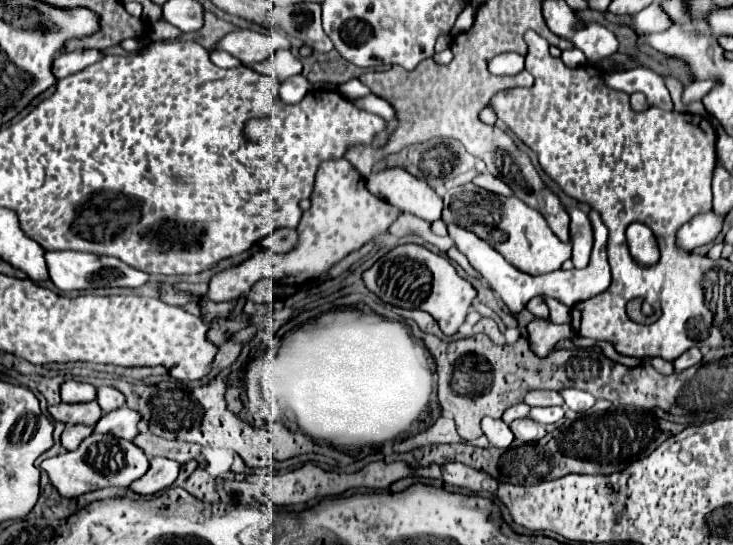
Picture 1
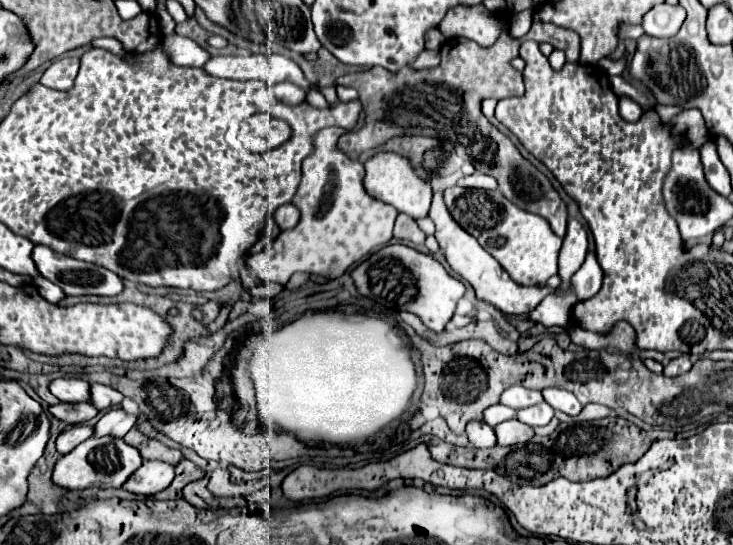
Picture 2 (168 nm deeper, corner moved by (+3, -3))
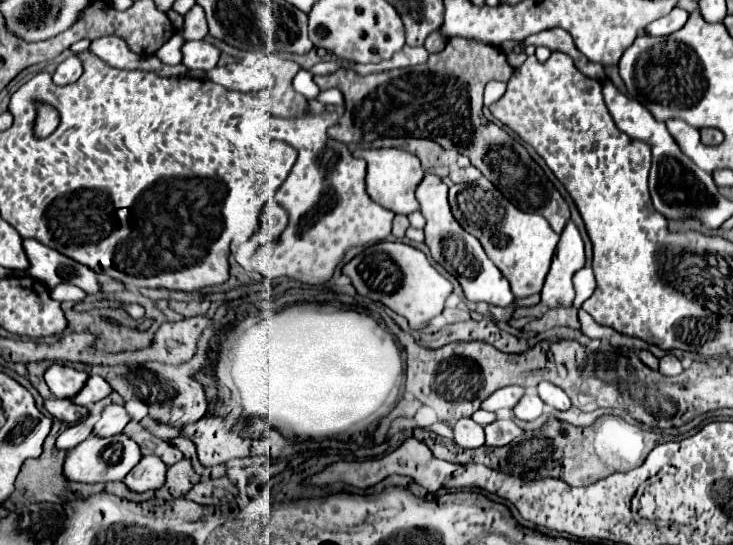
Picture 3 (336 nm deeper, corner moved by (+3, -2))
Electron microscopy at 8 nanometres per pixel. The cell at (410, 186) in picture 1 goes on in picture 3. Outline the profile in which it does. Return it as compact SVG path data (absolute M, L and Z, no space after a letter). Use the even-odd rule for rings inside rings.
M376 148L376 150L356 150L354 156L364 158L368 162L366 190L374 202L392 210L394 214L410 214L420 208L414 190L424 178L424 170L414 154L400 148Z

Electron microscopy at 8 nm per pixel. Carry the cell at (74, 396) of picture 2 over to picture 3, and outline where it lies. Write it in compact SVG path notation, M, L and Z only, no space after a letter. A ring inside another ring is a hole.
M54 362L46 374L44 374L44 380L48 384L48 388L58 396L58 398L74 398L82 386L86 384L88 380L88 374L86 372L80 372L80 370L74 370L70 366L64 366L64 364L58 364Z

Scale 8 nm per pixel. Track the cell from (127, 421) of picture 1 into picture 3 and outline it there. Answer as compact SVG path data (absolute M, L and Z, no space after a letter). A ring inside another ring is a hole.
M110 404L102 410L102 416L94 426L94 434L96 436L116 436L124 430L124 426L128 422L130 422L130 416L128 416L126 408L118 406L118 404Z

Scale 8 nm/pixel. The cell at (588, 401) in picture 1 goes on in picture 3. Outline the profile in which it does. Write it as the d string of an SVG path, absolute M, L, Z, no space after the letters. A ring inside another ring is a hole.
M540 382L538 384L538 396L542 398L544 404L548 404L550 408L556 408L556 410L568 410L572 406L566 392L552 382Z

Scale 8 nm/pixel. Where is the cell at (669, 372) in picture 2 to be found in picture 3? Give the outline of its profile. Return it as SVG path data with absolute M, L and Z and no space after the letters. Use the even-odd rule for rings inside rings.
M668 354L668 356L660 358L660 372L662 372L664 376L676 376L676 374L680 374L682 370L684 370L684 368L682 368L682 364L680 364L680 360L678 360L676 356Z

